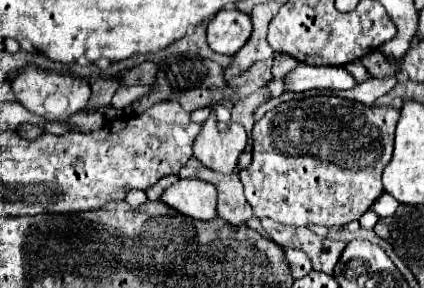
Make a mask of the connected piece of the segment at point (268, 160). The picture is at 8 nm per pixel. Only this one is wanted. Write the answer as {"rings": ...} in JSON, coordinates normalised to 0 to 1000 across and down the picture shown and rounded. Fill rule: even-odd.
{"rings":[[[741,330],[660,358],[632,385],[594,455],[599,524],[594,573],[566,594],[580,691],[604,753],[637,753],[675,781],[816,781],[844,767],[877,705],[906,670],[901,594],[925,552],[929,441],[943,385],[929,372],[863,372],[854,358],[788,337]]]}

